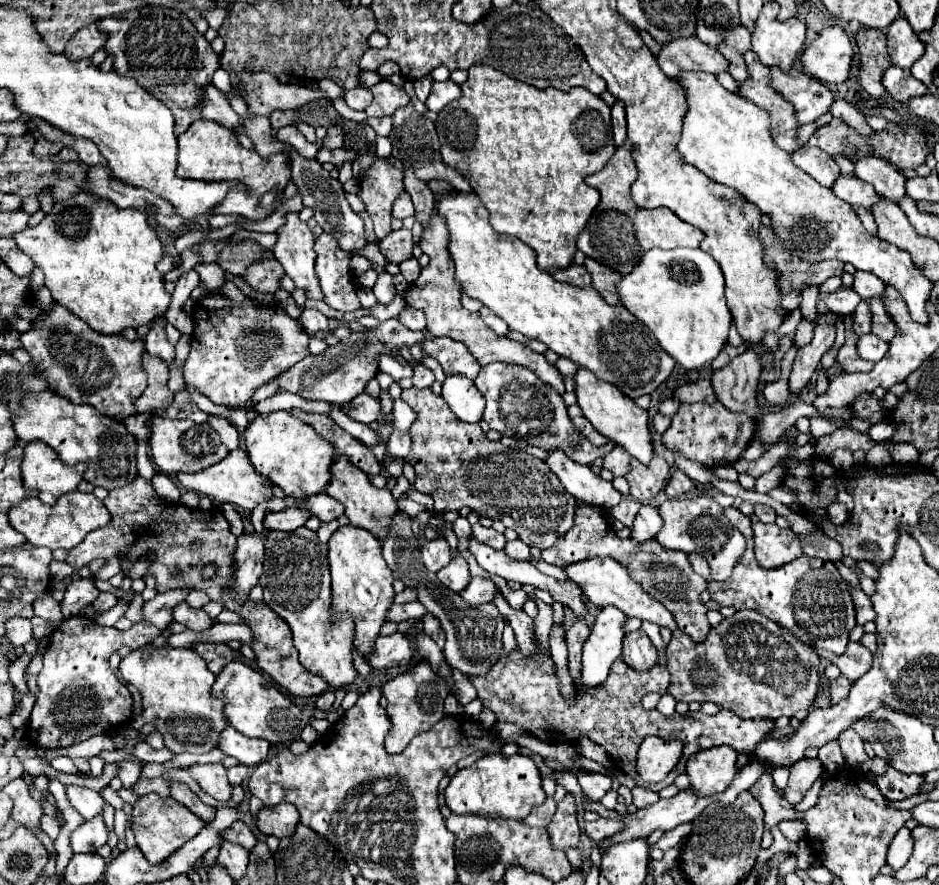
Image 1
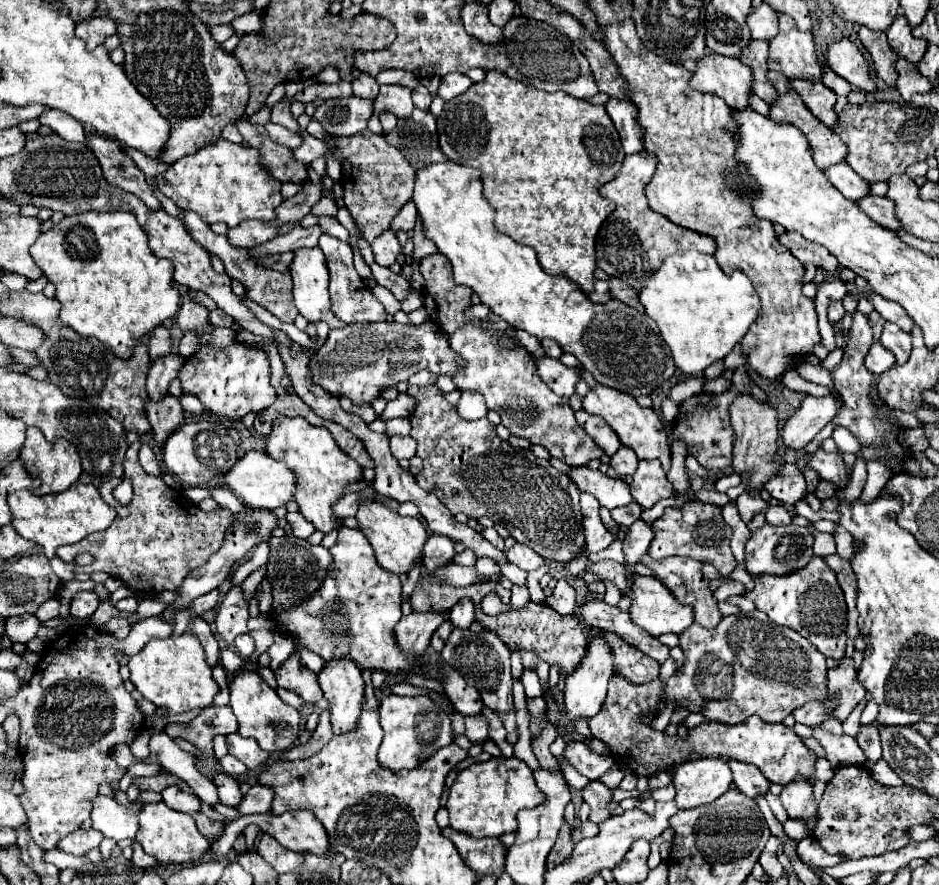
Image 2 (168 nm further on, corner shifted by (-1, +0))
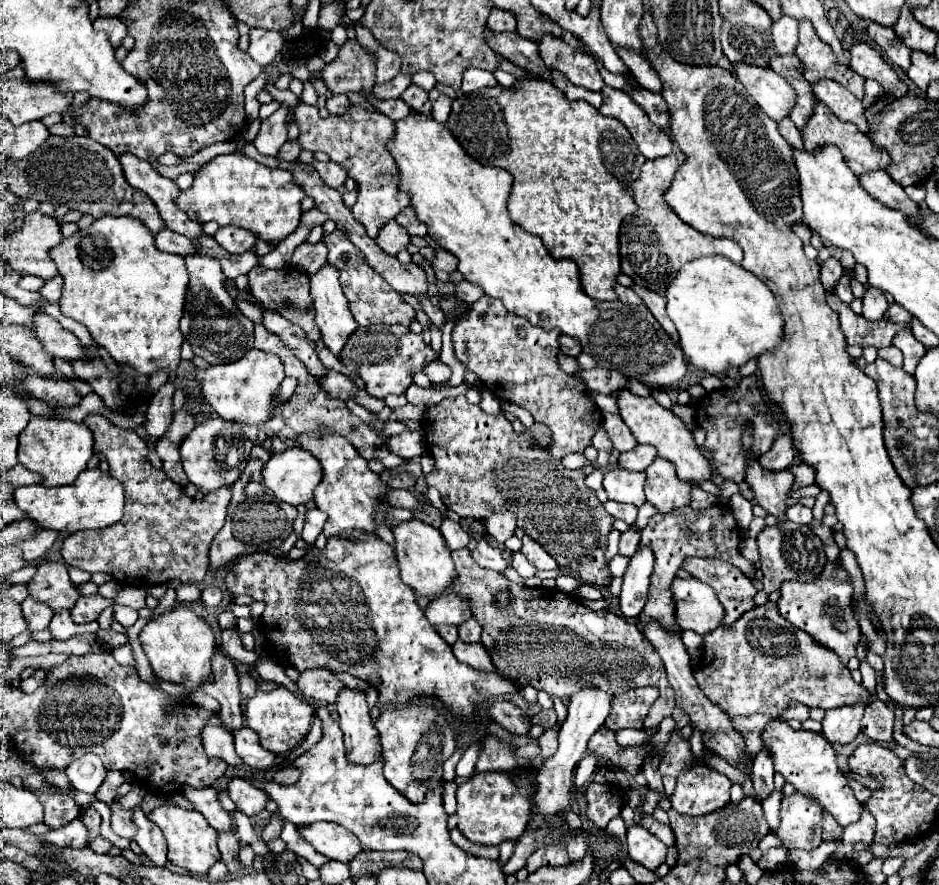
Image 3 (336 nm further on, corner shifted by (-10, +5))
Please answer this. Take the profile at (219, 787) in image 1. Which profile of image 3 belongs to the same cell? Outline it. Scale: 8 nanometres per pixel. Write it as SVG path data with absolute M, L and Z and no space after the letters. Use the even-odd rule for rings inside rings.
M232 778L228 784L228 792L230 798L234 800L234 804L246 814L246 816L256 816L258 812L264 810L268 794L260 788L256 788L254 784L246 782L244 778Z

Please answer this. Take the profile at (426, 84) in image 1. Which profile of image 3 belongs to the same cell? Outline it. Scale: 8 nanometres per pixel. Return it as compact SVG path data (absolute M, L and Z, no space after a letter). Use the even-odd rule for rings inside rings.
M432 90L430 92L430 100L432 100L432 118L436 122L446 122L448 114L450 114L452 100L446 94L442 94L440 90Z

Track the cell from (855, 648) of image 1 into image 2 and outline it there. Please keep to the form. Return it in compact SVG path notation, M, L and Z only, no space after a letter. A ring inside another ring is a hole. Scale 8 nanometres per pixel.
M841 659L841 665L837 669L829 669L827 697L837 699L839 705L835 705L829 711L829 715L841 723L849 717L849 713L865 697L865 689L863 685L859 685L857 671L853 667L853 659Z

